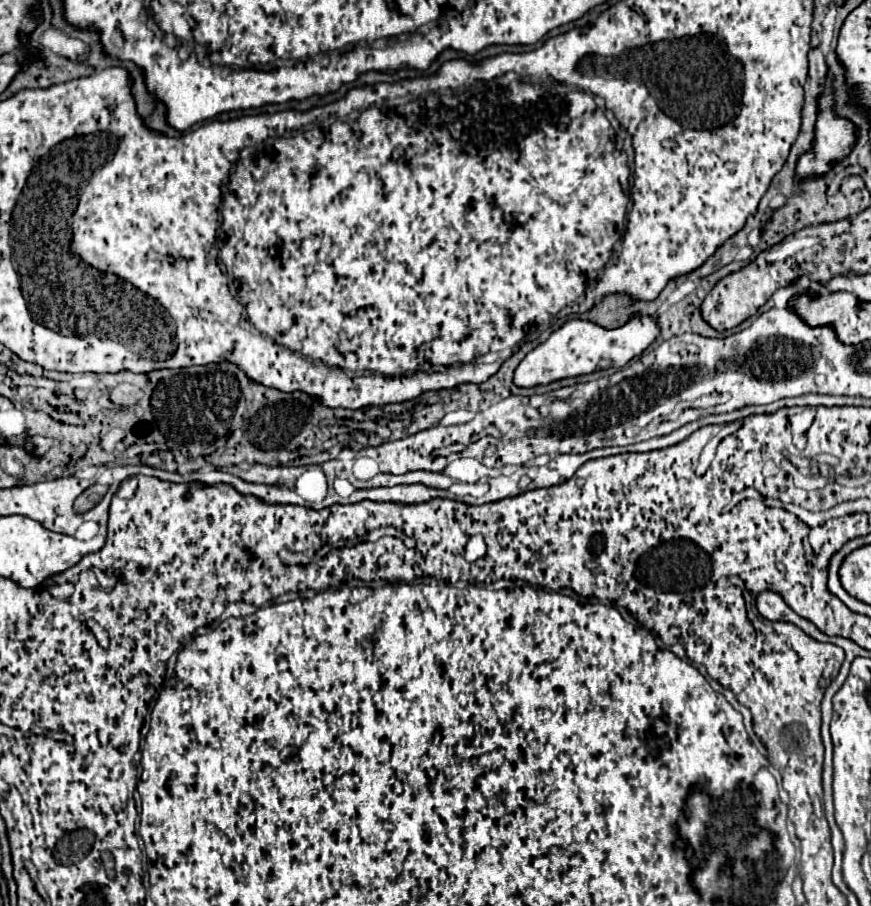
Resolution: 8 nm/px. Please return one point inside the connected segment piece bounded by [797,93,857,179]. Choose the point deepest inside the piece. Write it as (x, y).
(834, 136)

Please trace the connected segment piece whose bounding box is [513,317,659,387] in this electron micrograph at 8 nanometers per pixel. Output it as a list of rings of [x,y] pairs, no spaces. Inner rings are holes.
[[[633,317],[625,327],[619,327],[615,331],[607,331],[589,321],[571,319],[555,333],[551,333],[545,343],[541,343],[529,355],[525,355],[525,359],[515,369],[513,383],[517,387],[537,387],[537,385],[549,385],[559,379],[587,375],[601,369],[599,361],[603,359],[611,361],[613,367],[621,369],[633,357],[641,355],[657,339],[657,335],[659,335],[659,327],[655,317]]]

